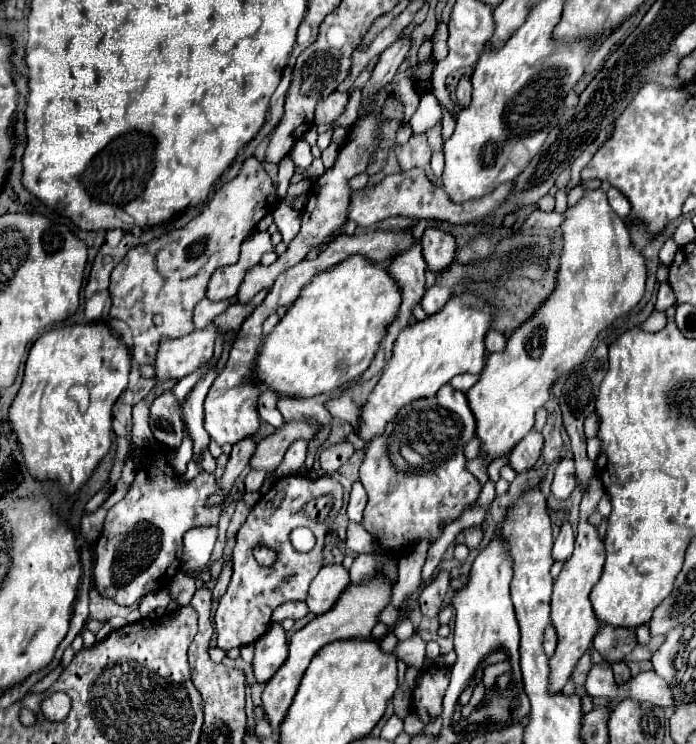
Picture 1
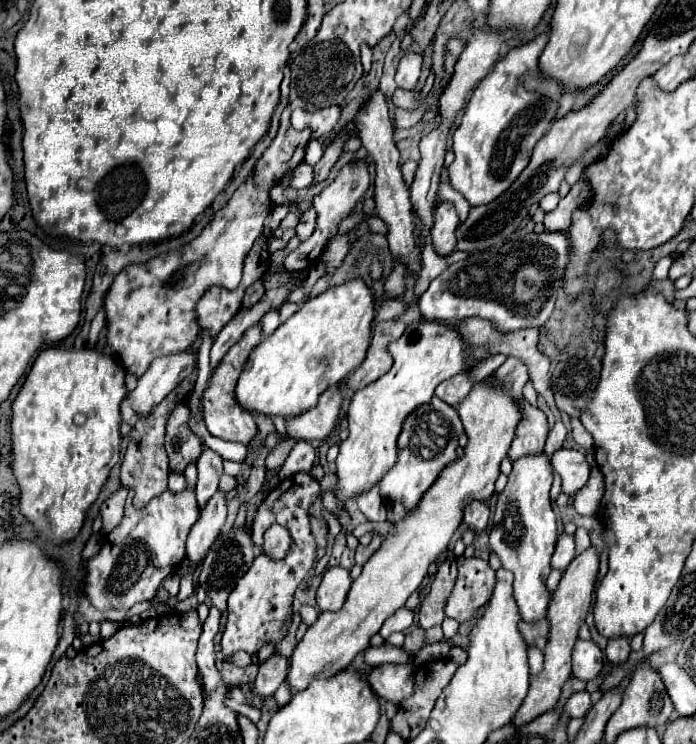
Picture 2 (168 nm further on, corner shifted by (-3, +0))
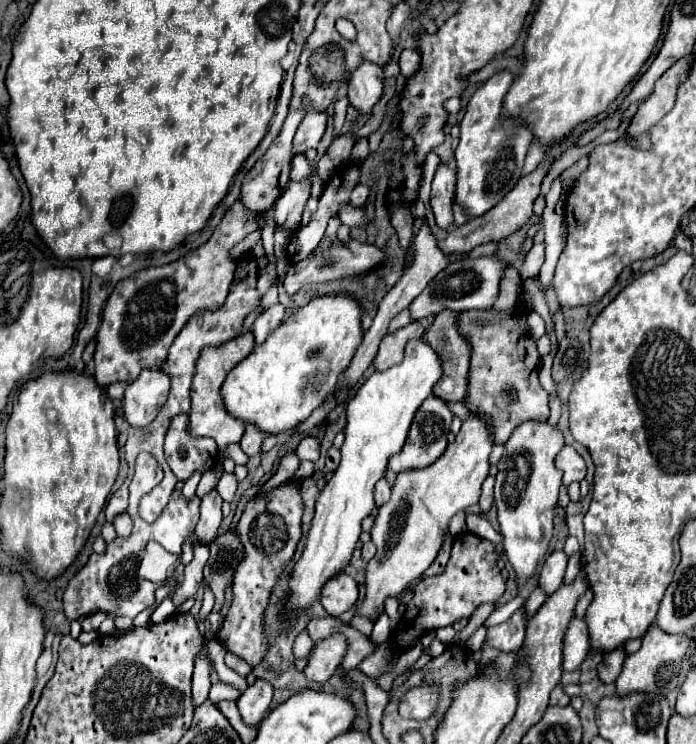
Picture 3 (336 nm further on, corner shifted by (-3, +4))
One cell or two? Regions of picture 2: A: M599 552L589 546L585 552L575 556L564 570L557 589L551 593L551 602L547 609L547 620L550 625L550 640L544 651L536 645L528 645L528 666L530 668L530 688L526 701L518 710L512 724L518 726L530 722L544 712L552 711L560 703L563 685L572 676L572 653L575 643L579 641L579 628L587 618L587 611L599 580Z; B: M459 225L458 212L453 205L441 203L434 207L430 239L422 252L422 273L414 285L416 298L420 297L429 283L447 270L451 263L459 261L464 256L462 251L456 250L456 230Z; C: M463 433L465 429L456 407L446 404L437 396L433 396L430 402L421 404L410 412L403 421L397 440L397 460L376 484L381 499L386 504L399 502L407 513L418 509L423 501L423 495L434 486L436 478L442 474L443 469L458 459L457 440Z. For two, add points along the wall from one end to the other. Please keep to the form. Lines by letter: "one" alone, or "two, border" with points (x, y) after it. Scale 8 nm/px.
A: two, border (544, 651), (542, 669), (536, 676), (530, 677)
B: two, border (429, 239), (432, 247), (440, 255), (448, 255), (455, 250)
C: one

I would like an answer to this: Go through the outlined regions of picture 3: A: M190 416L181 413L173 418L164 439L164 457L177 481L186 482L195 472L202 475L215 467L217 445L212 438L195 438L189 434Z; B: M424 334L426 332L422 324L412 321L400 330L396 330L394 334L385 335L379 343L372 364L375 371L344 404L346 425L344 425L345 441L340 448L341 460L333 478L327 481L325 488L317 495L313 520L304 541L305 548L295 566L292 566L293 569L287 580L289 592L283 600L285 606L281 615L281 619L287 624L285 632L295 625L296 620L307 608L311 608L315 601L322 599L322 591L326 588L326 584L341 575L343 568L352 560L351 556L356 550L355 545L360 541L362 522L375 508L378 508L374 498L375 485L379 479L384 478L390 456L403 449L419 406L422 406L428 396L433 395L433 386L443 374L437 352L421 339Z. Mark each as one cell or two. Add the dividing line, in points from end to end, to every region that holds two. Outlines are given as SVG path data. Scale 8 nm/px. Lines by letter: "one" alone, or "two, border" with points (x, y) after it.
A: one
B: two, border (420, 338), (414, 338), (406, 345), (403, 350), (402, 360), (397, 364), (375, 371)

